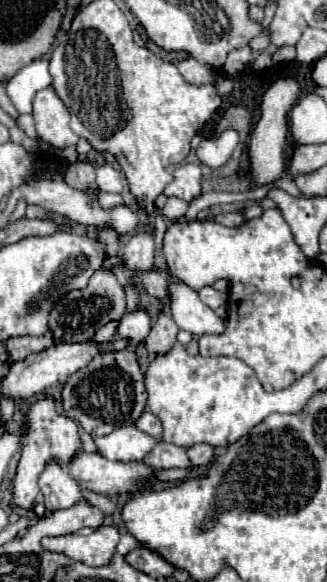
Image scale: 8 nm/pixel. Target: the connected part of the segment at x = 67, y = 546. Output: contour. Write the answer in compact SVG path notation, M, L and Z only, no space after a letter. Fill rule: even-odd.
M105 524L99 526L99 528L85 528L85 530L79 530L75 534L61 536L61 538L45 538L45 542L43 542L45 550L53 550L53 552L65 554L71 560L85 562L89 566L105 566L105 564L109 564L113 554L115 554L115 546L117 544L119 544L117 528L115 526L105 526Z

